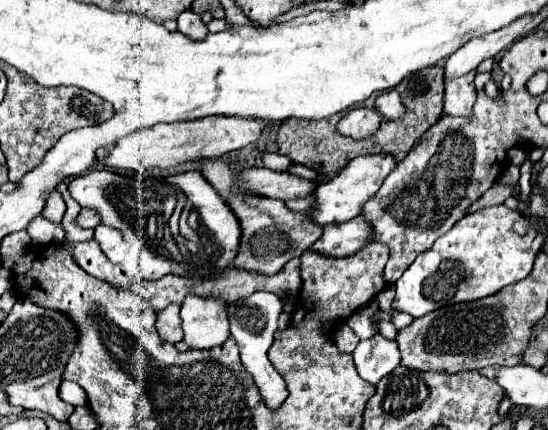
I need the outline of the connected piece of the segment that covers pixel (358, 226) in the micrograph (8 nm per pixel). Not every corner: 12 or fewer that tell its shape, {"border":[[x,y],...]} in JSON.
{"border":[[364,215],[330,223],[310,247],[348,257],[370,243],[374,229]]}

